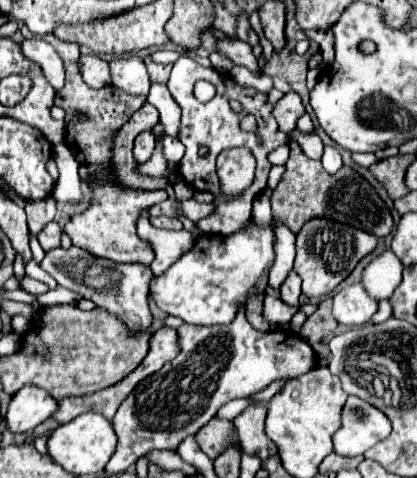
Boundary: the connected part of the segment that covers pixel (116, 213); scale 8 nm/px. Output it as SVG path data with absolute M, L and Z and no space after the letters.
M82 166L80 176L86 176L89 180L89 188L94 192L94 204L82 212L80 216L74 216L66 226L64 232L70 236L72 244L94 254L100 258L108 258L112 262L142 262L150 264L154 260L152 248L142 242L136 236L136 220L140 210L150 208L154 204L160 204L168 199L166 190L130 190L118 188L114 184L112 175L105 175L105 171L94 171L96 166Z

